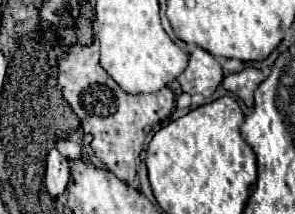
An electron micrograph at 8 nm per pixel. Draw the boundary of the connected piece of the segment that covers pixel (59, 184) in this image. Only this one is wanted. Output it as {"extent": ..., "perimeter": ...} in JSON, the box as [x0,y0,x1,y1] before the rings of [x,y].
{"extent":[45,149,69,197],"perimeter":[[[51,149],[47,155],[47,171],[45,171],[45,187],[51,197],[59,197],[69,183],[69,159],[61,155],[57,149]]]}

